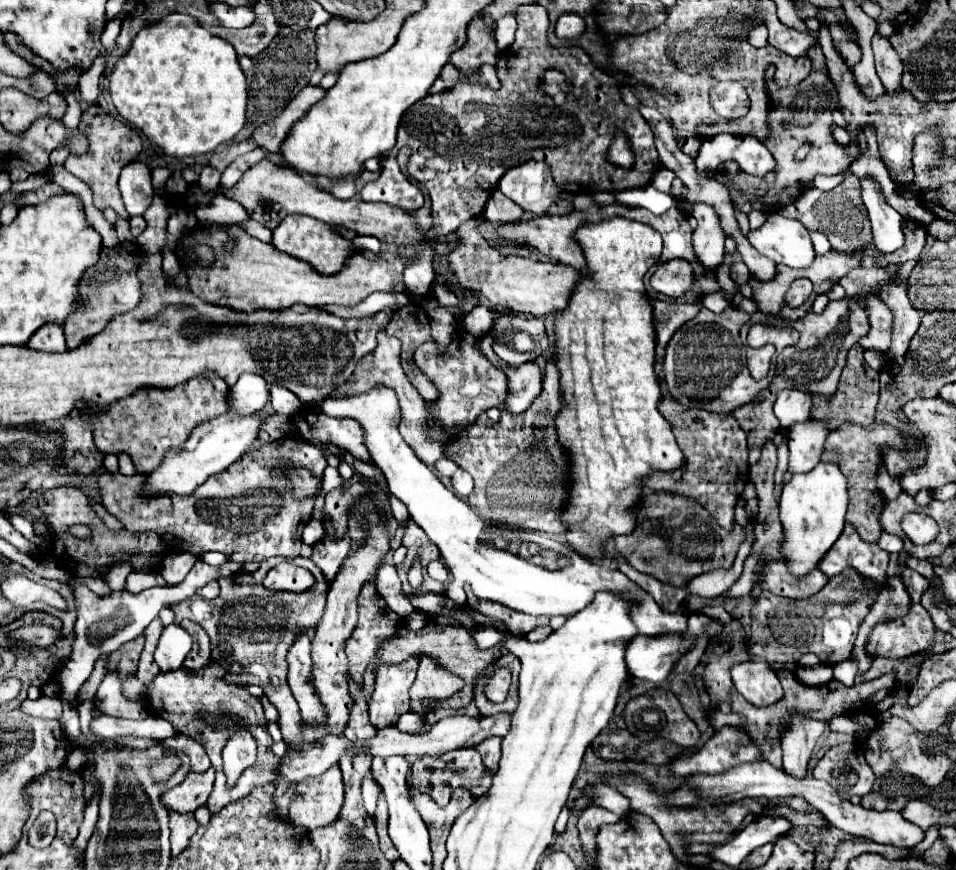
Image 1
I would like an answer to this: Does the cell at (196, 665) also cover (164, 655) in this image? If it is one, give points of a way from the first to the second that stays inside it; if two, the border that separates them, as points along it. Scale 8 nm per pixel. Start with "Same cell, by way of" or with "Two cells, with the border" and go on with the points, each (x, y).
Two cells, with the border (181, 626), (190, 634), (193, 641), (192, 649), (186, 655), (182, 668)

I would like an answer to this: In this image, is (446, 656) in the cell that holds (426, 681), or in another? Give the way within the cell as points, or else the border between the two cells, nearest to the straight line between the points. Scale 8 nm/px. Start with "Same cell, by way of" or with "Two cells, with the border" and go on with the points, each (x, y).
Two cells, with the border (418, 658), (420, 655), (428, 655), (431, 660), (437, 663), (437, 666), (442, 666), (447, 672), (453, 673), (463, 680)

